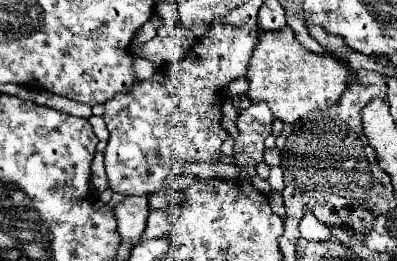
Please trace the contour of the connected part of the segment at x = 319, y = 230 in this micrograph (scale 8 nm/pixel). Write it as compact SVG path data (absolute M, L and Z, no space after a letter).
M305 212L301 222L299 222L299 232L303 238L311 238L311 240L331 240L331 234L327 232L327 228L315 220L315 216L311 216L311 212Z

